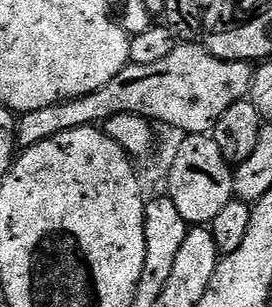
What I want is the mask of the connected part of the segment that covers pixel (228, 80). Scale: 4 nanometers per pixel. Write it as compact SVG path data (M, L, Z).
M183 42L178 45L166 59L157 64L131 64L119 74L91 94L80 98L73 98L68 102L57 102L48 108L38 108L36 112L28 112L17 119L18 144L22 150L32 148L44 140L52 140L52 136L72 132L72 128L98 126L105 124L112 116L121 114L135 114L141 118L148 118L155 124L163 122L174 130L182 130L183 135L210 134L218 123L218 118L232 108L232 104L243 101L249 95L250 86L254 82L255 67L249 62L236 60L220 60L206 50L205 45L198 42Z

